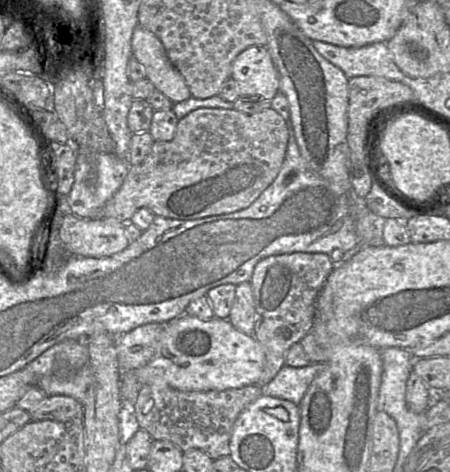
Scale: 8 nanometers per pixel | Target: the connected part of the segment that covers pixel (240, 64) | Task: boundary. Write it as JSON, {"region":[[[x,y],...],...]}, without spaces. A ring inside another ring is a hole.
{"region":[[[251,46],[237,55],[231,64],[231,76],[238,86],[240,97],[271,101],[280,91],[280,79],[266,46]]]}

